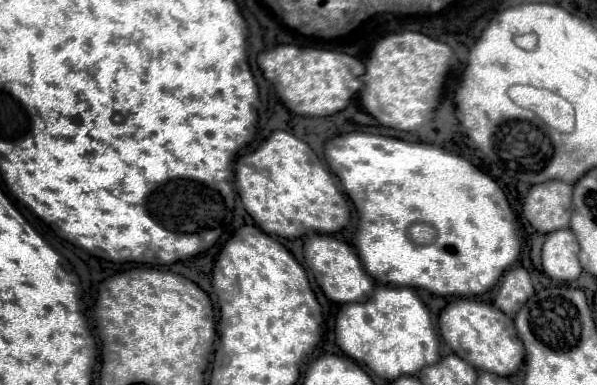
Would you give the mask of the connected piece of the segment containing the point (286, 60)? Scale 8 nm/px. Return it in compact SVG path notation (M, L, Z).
M276 45L270 51L262 51L258 55L258 65L264 77L274 85L282 103L302 117L326 117L342 111L362 87L358 77L365 71L362 61L352 55L298 45Z

